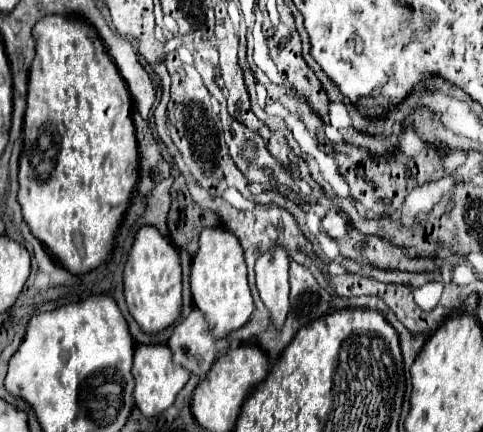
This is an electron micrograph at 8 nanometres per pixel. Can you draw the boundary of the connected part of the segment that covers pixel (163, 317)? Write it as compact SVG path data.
M143 226L133 242L129 260L123 272L125 300L129 314L147 334L159 334L169 328L181 314L181 260L171 242L155 228Z

